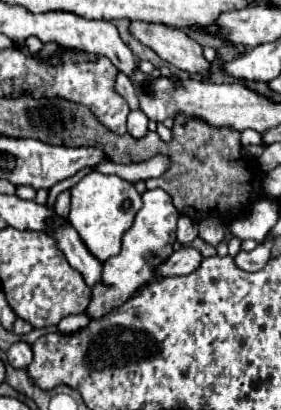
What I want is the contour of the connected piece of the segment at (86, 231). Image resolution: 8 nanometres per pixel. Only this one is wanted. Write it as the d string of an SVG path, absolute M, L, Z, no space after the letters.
M92 171L70 189L70 195L72 201L70 201L68 221L70 225L74 225L74 229L78 231L84 245L90 249L90 253L98 257L98 261L102 263L108 257L118 255L122 245L120 239L126 233L126 229L130 229L134 215L142 207L142 199L136 193L134 185L116 175L102 175L98 171Z

